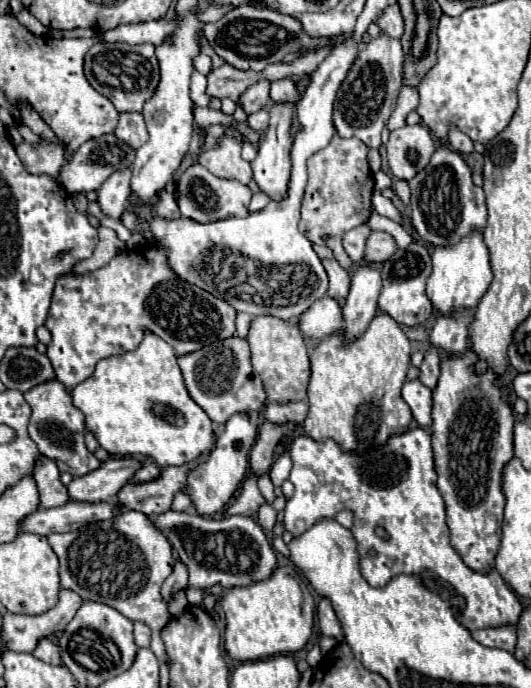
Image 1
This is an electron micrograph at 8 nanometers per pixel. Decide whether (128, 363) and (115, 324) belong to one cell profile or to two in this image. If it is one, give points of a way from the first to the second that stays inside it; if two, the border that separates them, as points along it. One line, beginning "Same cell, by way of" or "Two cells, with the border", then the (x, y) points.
Two cells, with the border (70, 393), (81, 382), (84, 382), (94, 374), (95, 368), (101, 360), (136, 350), (147, 332), (159, 336), (167, 344), (170, 344), (178, 357)

